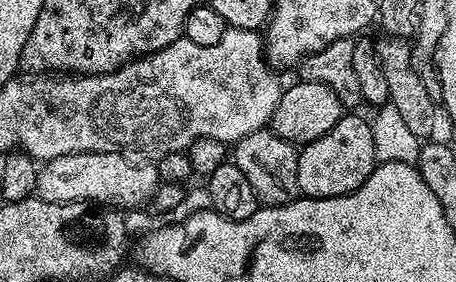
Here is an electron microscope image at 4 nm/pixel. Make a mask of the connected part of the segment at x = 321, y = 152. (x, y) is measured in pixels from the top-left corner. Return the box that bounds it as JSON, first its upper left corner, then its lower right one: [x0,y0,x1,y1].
[298,113,377,199]

